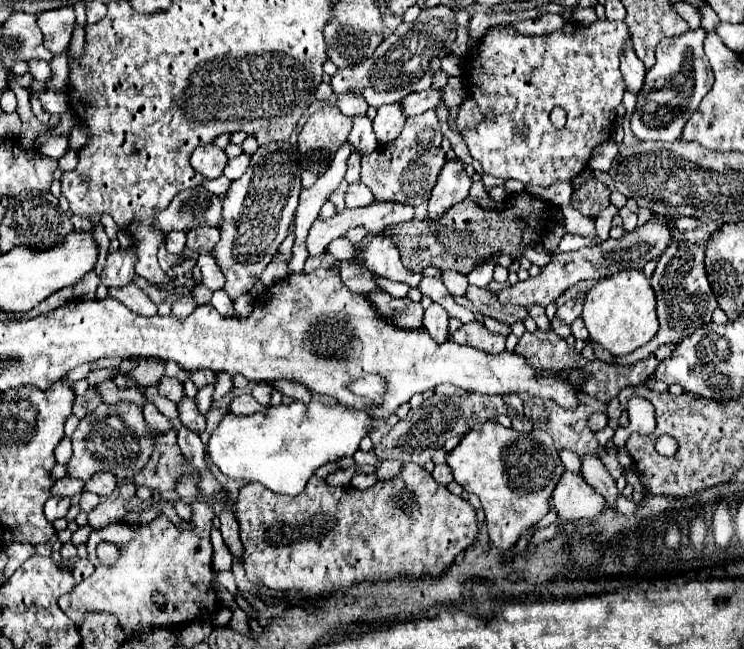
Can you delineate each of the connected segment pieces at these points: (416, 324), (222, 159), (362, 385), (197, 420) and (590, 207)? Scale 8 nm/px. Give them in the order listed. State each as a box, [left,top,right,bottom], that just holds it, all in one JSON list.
[[364,291,424,329],[190,143,228,179],[350,375,384,403],[178,397,206,435],[572,179,610,215]]

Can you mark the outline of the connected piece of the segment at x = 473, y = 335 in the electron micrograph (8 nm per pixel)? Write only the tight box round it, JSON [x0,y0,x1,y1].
[450,323,506,353]

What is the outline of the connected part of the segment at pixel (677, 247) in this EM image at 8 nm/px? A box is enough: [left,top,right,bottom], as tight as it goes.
[624,241,716,365]

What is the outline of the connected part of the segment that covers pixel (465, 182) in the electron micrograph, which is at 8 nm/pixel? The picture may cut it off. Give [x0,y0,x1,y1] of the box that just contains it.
[428,159,472,219]

